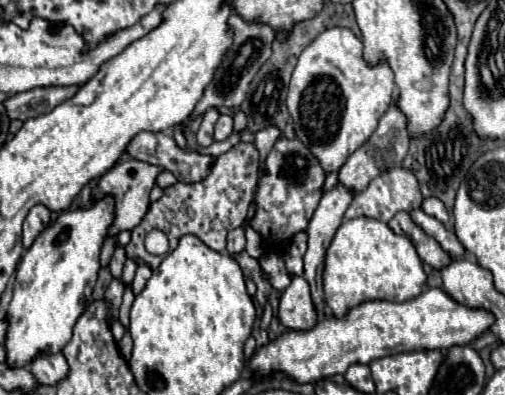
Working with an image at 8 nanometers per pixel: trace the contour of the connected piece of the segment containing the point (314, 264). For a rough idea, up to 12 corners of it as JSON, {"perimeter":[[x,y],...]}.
{"perimeter":[[335,185],[309,227],[303,279],[323,319],[323,261],[353,193]]}

